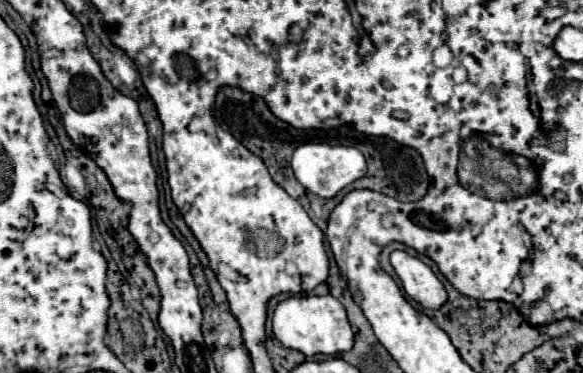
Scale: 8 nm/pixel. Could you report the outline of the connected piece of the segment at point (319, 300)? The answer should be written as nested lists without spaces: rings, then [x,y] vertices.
[[[302,296],[288,298],[278,304],[272,318],[274,336],[286,346],[300,350],[304,356],[342,354],[354,346],[354,332],[346,318],[346,308],[334,296]]]

